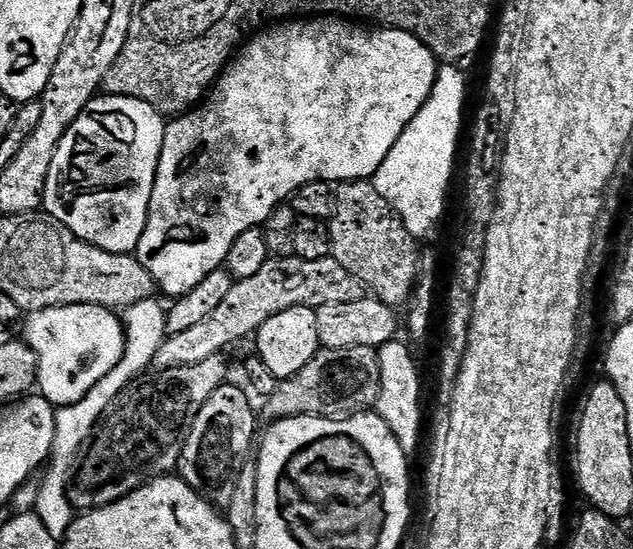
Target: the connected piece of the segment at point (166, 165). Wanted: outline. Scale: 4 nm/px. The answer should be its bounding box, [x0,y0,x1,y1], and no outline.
[136,18,440,298]

